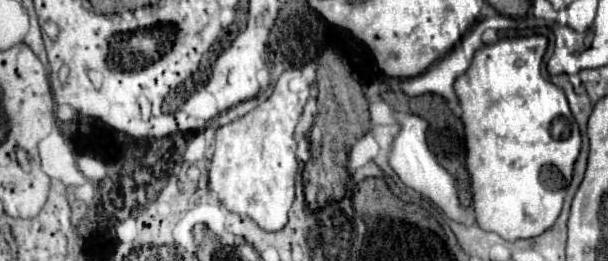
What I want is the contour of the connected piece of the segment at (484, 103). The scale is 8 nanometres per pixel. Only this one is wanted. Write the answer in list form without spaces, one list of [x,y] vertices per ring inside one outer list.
[[[540,34],[504,38],[496,44],[482,46],[476,50],[470,68],[454,82],[462,108],[460,120],[466,136],[466,170],[470,174],[474,218],[482,230],[496,232],[506,242],[536,238],[554,226],[574,162],[580,156],[580,128],[570,112],[566,94],[540,74],[546,46],[548,40]]]

